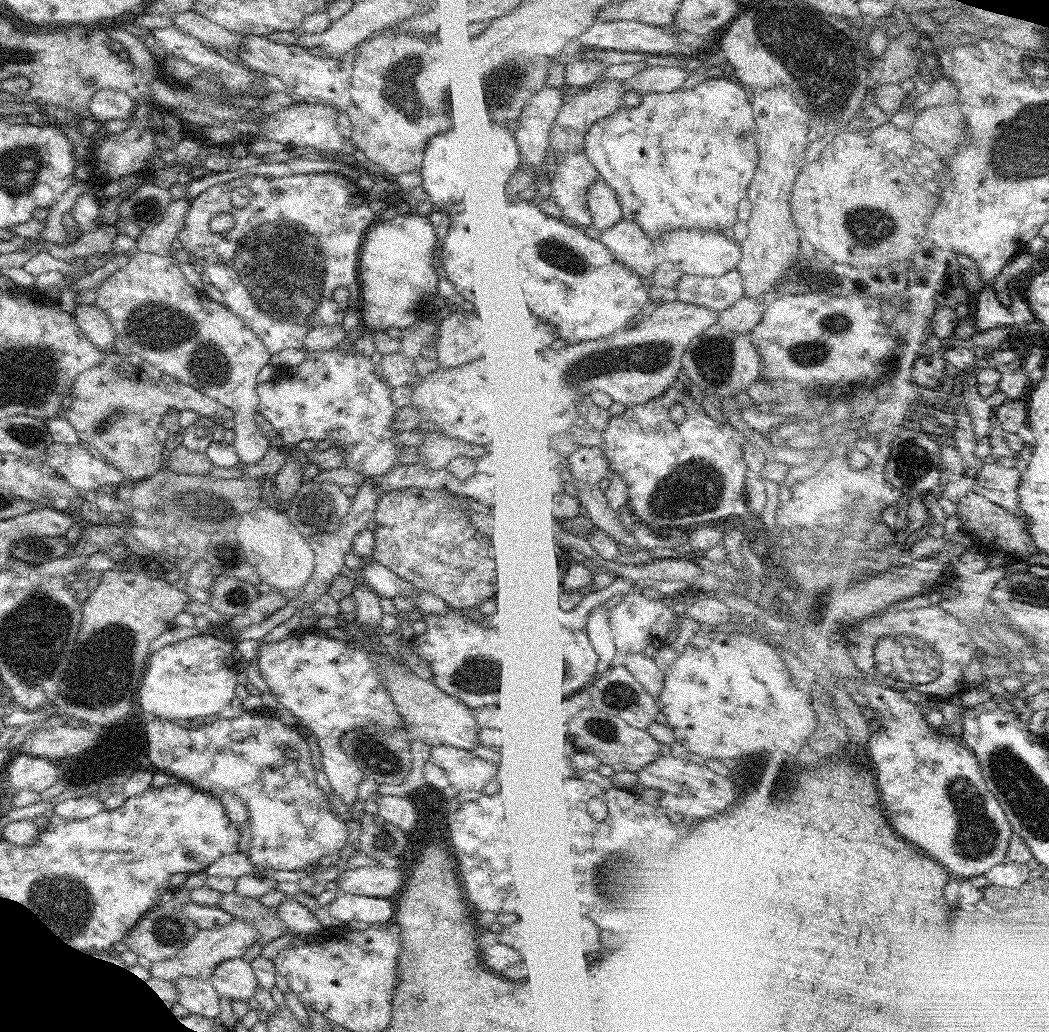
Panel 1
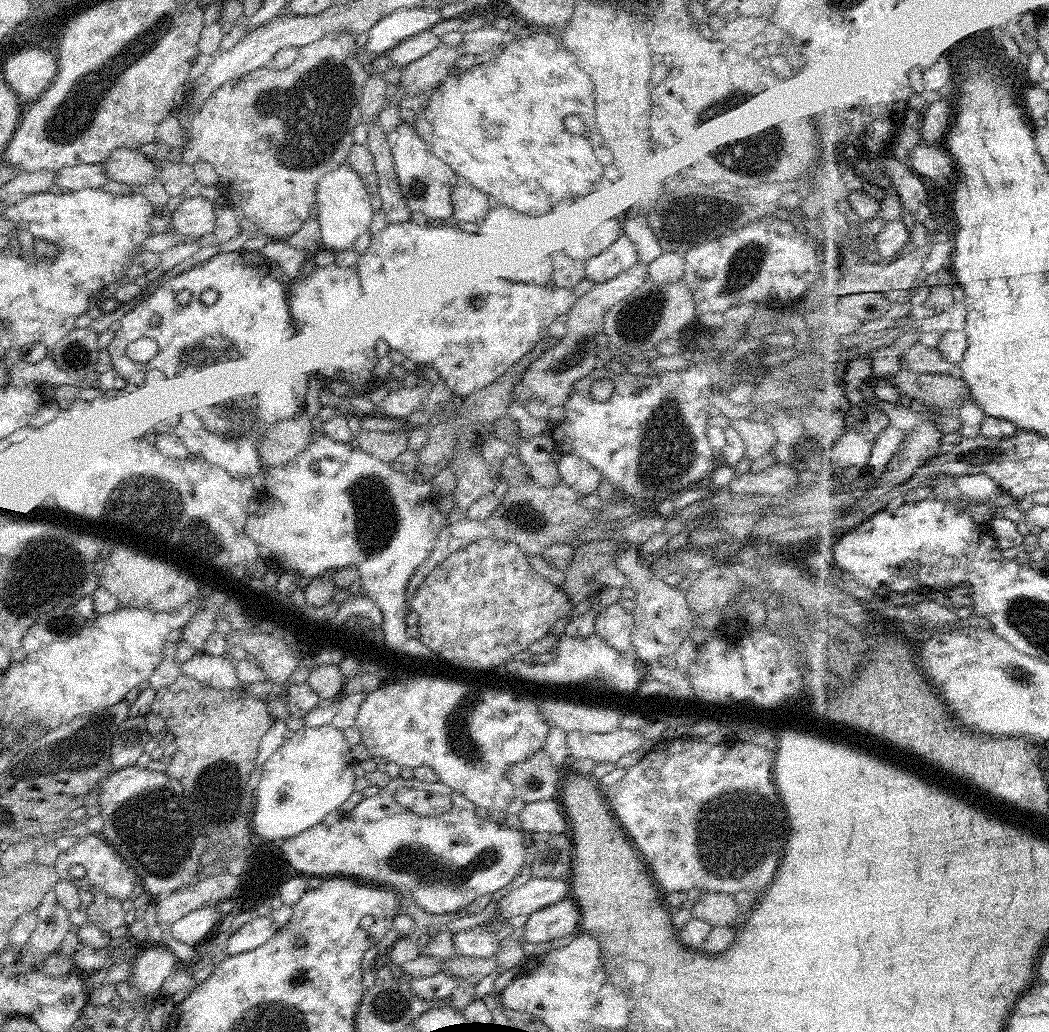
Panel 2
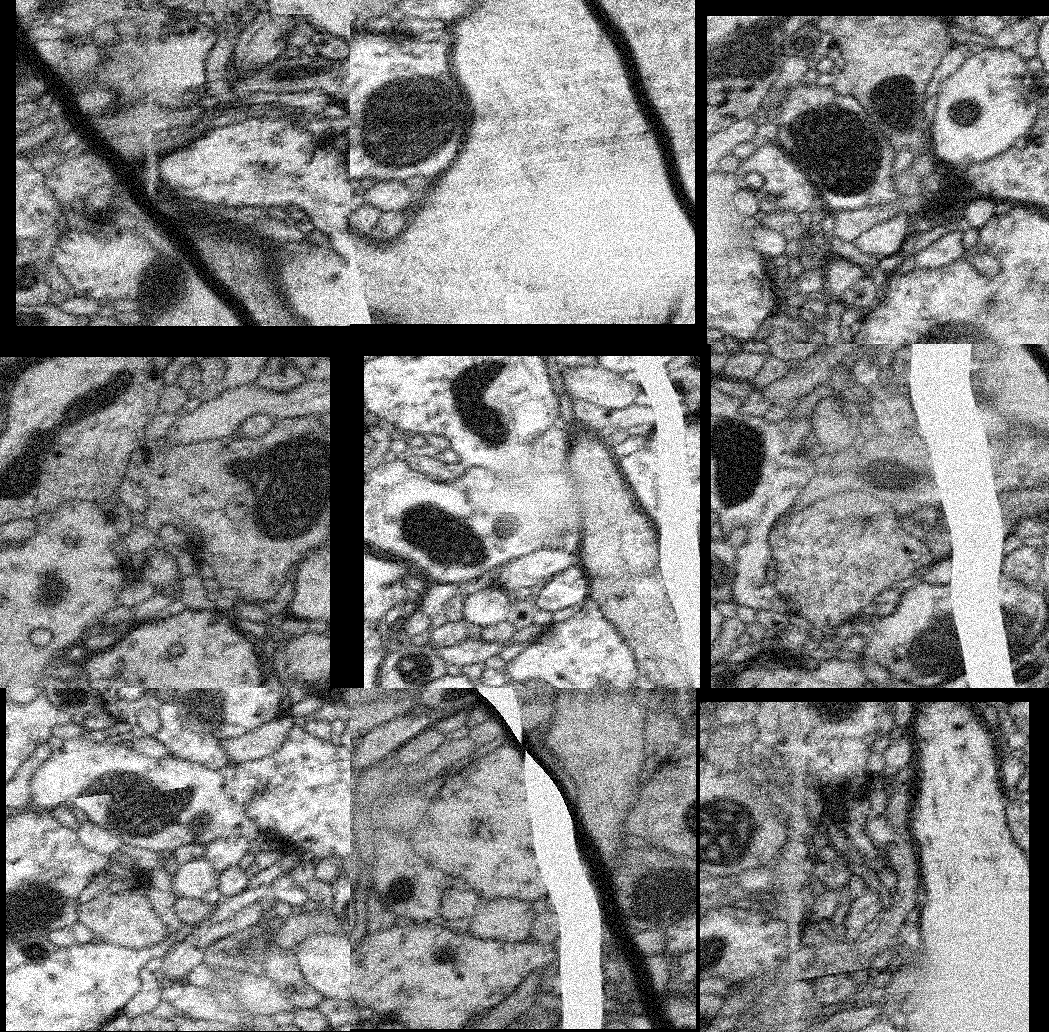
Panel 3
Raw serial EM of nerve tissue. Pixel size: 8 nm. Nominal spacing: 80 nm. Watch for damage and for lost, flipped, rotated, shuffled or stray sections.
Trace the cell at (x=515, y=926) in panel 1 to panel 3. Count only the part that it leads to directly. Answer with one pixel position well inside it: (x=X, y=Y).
(x=389, y=196)

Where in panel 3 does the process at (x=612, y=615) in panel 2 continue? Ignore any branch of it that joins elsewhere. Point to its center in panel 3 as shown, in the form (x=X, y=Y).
(x=1024, y=564)

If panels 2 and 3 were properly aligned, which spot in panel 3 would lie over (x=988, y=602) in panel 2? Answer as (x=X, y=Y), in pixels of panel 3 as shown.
(x=324, y=216)

